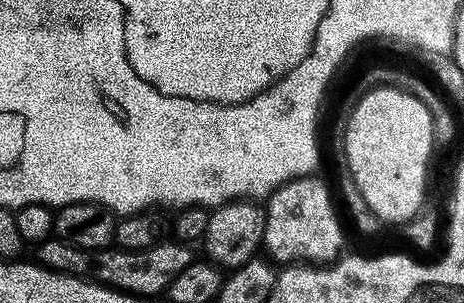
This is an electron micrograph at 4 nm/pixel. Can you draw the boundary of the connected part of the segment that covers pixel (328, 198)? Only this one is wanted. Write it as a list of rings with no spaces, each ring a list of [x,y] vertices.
[[[319,176],[295,178],[291,182],[278,186],[265,202],[265,236],[262,249],[266,257],[276,264],[326,264],[335,261],[344,253],[343,226],[339,223],[339,214],[335,211],[336,199],[333,190],[319,179]]]

